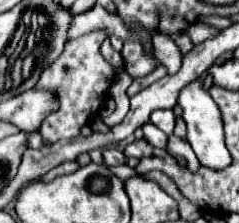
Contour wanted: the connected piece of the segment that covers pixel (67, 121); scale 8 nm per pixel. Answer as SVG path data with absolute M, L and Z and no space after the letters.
M93 31L93 35L83 35L83 39L71 39L65 45L63 55L43 71L37 87L55 91L61 101L59 111L49 115L39 127L39 133L49 143L55 143L59 139L73 139L75 135L79 135L83 125L99 115L99 109L103 107L103 101L107 97L107 89L113 81L113 69L99 51L105 37L107 35L103 35L103 31Z

